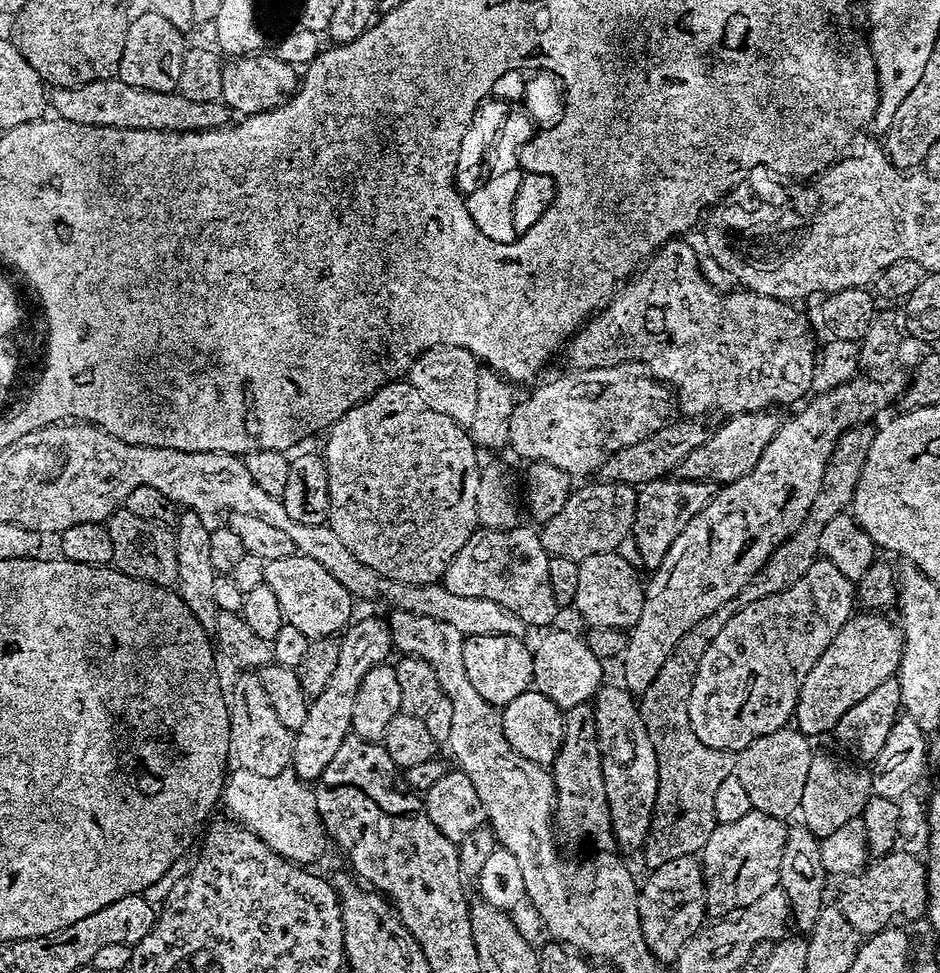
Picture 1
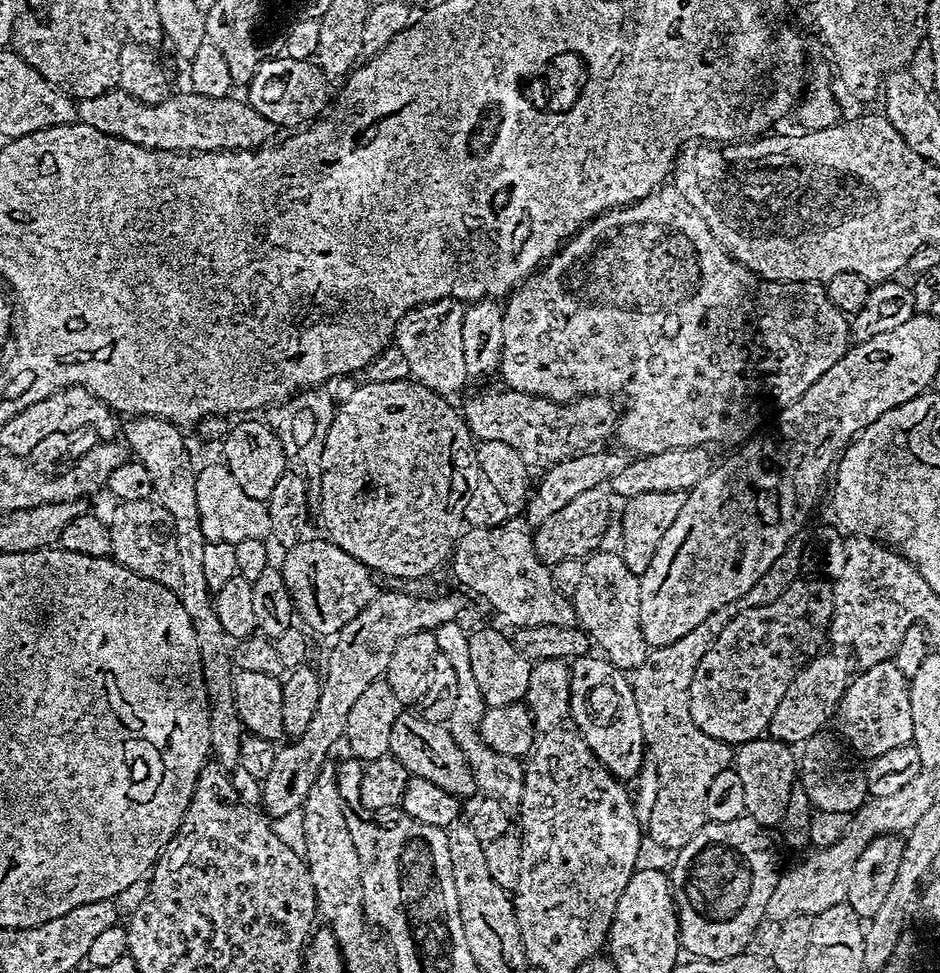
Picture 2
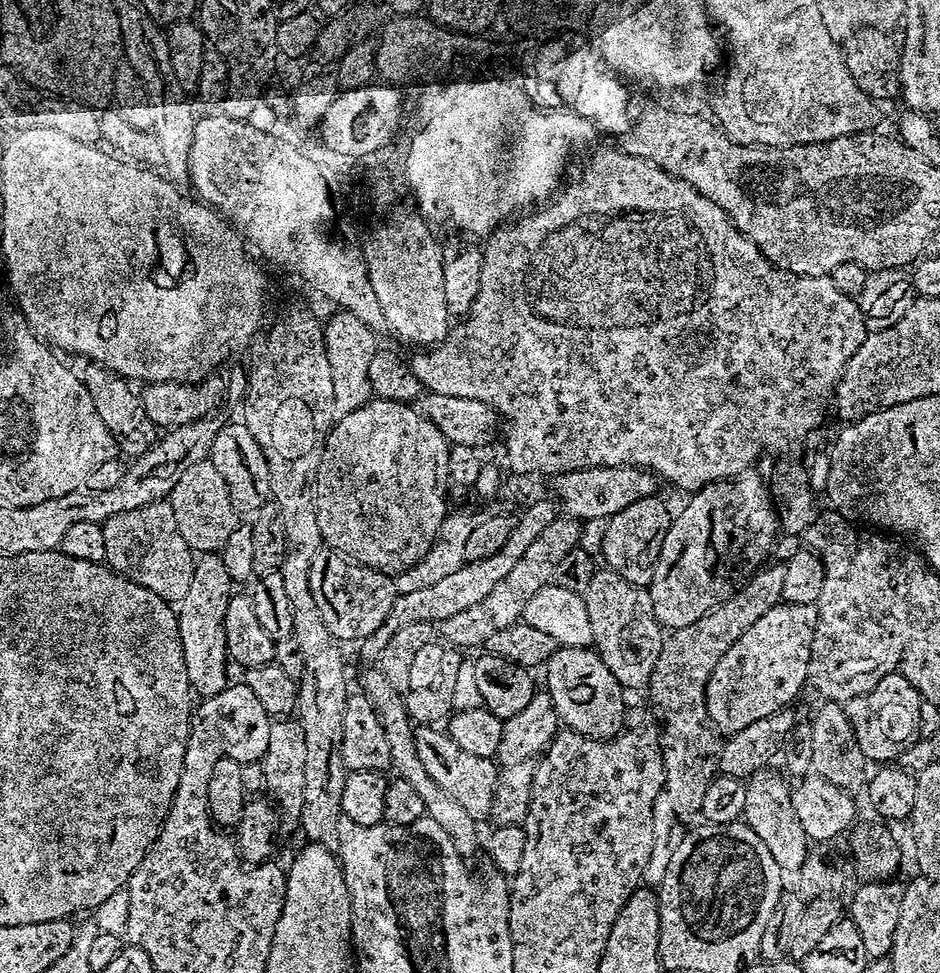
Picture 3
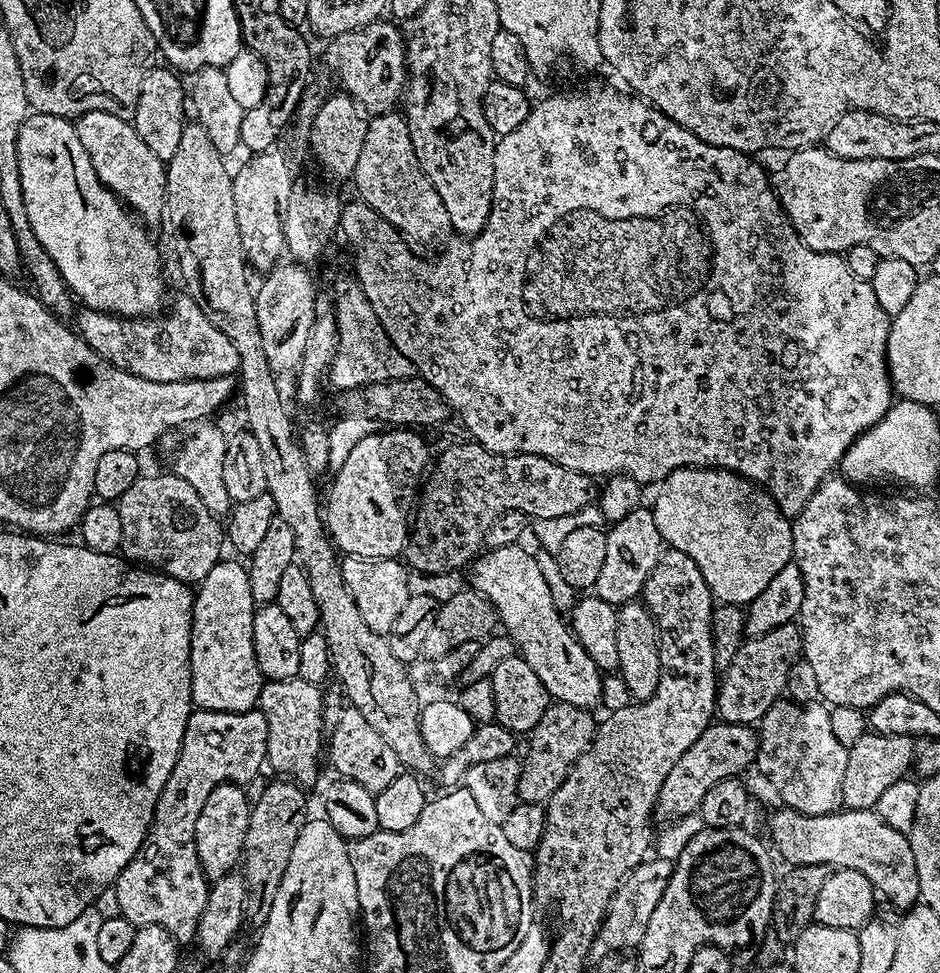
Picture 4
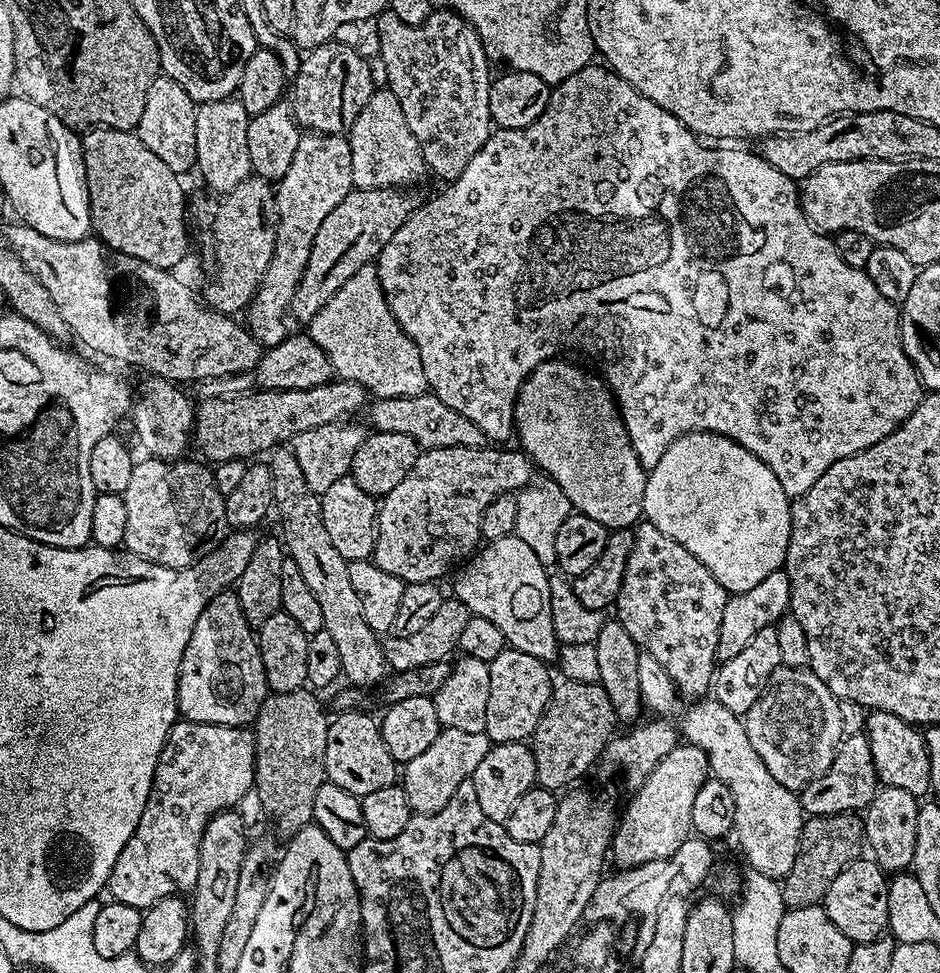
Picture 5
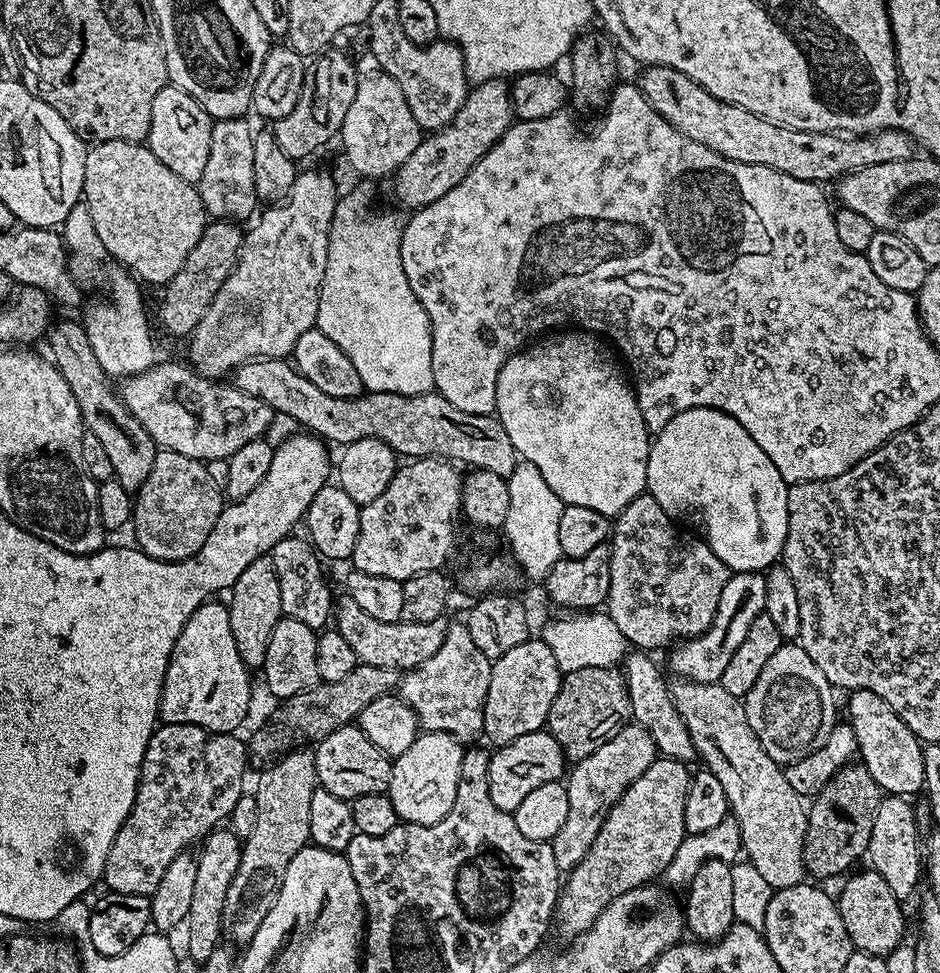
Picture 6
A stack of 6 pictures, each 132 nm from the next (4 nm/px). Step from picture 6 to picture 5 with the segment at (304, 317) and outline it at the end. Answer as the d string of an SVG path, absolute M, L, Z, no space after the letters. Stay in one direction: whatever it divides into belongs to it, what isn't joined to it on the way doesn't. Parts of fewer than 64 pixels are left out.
M301 135L290 170L286 170L274 188L276 245L264 280L246 309L246 327L261 345L271 346L284 340L284 315L289 315L292 299L296 296L296 285L306 270L310 246L314 246L314 234L318 234L318 226L322 226L326 214L330 214L330 210L334 210L334 206L338 206L338 202L342 202L353 187L347 135Z

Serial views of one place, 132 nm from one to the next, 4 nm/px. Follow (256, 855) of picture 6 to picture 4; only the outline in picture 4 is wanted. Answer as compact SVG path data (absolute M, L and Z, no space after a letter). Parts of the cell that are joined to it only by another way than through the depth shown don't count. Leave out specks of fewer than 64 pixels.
M299 678L295 680L269 680L267 683L261 687L260 690L260 698L258 701L259 711L264 713L264 717L266 718L266 764L270 769L273 768L275 775L280 778L287 778L301 786L309 786L308 784L312 784L316 780L316 775L320 772L320 760L322 764L322 753L326 748L326 724L324 728L324 696L322 693L321 685L319 684L311 684L308 681L301 680Z

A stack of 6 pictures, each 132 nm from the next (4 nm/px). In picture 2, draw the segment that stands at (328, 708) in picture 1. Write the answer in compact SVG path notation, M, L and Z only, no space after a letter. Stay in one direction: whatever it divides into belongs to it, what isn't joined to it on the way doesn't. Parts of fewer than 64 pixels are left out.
M388 592L385 596L384 593L377 595L355 620L347 624L328 656L328 673L325 671L322 676L318 710L309 722L306 734L288 742L292 744L285 743L285 748L277 751L273 769L262 781L262 808L269 817L292 818L303 809L311 787L329 763L332 747L345 739L354 702L358 702L370 682L387 673L390 658L394 658L394 650L398 650L402 638L410 638L410 634L419 632L435 632L437 628L457 623L463 612L464 600L460 596L422 600L402 592Z

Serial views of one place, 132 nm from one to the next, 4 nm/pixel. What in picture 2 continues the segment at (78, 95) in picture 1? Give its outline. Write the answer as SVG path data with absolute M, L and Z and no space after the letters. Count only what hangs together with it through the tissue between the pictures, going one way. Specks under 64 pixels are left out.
M113 90L106 94L99 95L98 98L86 98L85 100L79 101L78 104L78 120L79 123L85 124L86 126L94 126L94 130L102 130L102 134L110 134L114 138L119 140L125 140L126 142L132 142L134 146L140 146L142 148L152 148L155 152L181 152L183 154L201 154L201 153L231 153L237 150L252 150L257 146L263 145L274 133L274 126L266 118L262 118L262 114L258 114L258 110L254 110L251 104L245 102L243 99L236 100L232 96L223 96L222 98L202 98L198 93L191 90L185 90L184 93L173 94L168 97L166 102L161 104L143 104L138 102L138 98L130 98L130 94L119 90Z

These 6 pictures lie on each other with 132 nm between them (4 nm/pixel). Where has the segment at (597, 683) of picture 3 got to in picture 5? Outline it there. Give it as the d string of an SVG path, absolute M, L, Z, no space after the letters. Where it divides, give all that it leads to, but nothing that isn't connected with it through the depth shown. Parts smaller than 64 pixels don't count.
M515 534L490 540L464 566L465 568L457 574L456 581L452 584L453 590L456 591L453 592L455 599L461 600L473 617L481 616L494 622L494 626L502 630L507 647L517 648L526 654L534 654L536 658L545 662L555 661L558 656L558 641L551 618L551 592L548 581L550 572L538 560L538 556L534 554L530 546L522 542L522 538Z

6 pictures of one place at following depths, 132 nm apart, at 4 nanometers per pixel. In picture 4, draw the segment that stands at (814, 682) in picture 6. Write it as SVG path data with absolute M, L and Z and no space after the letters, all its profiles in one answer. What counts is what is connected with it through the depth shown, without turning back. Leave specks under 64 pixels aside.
M781 698L758 721L760 748L756 751L755 767L772 783L787 807L807 816L824 816L838 808L848 748L834 738L831 717L831 711L823 703L799 704Z

